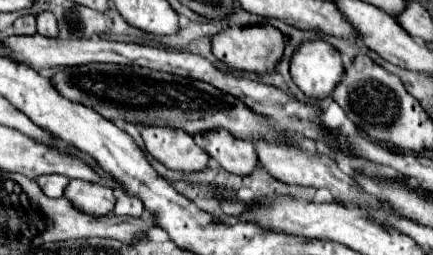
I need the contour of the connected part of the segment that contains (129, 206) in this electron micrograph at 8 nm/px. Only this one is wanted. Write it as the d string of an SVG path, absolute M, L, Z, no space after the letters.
M122 193L122 195L118 197L118 201L116 201L114 213L118 213L118 215L140 217L140 215L144 215L144 205L142 205L142 201L140 201L138 197L128 195L128 193Z

